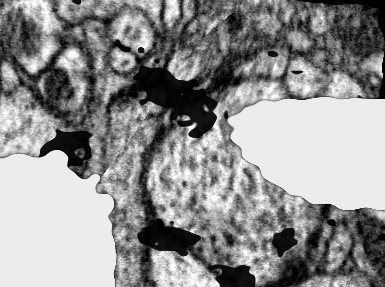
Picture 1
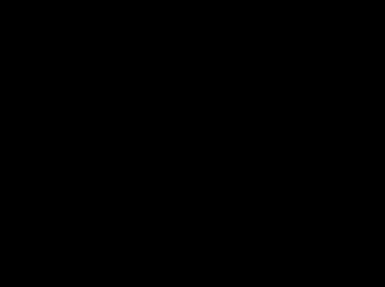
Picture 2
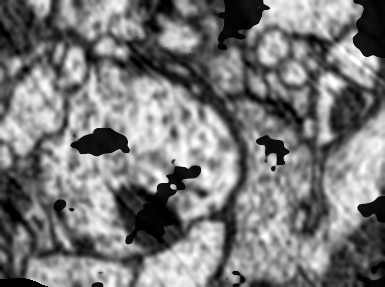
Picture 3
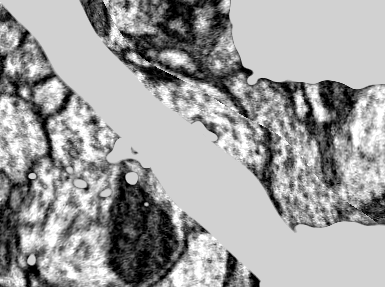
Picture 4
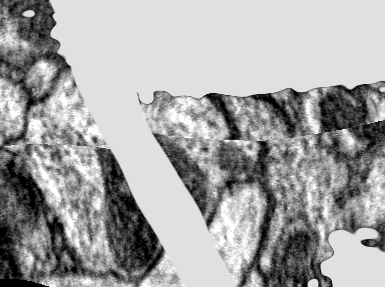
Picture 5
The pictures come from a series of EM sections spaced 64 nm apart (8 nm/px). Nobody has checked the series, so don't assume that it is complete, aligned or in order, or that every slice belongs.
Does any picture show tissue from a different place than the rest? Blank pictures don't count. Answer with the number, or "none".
none

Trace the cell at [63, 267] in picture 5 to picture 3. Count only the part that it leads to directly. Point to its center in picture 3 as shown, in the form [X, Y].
[65, 242]

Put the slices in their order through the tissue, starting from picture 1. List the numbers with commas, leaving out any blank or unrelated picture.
1, 3, 4, 5

